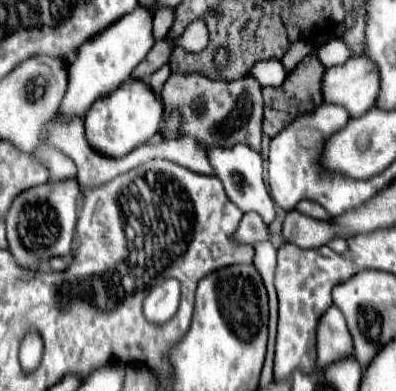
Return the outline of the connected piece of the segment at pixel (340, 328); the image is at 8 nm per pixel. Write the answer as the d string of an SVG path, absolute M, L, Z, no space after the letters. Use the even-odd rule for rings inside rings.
M335 305L321 317L317 327L317 367L325 369L327 365L347 359L353 355L353 341L349 329L343 321L343 313Z

